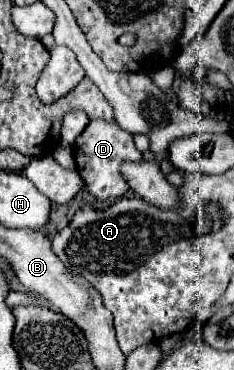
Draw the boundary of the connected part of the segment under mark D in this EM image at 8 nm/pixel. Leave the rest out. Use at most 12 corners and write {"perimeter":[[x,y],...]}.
{"perimeter":[[89,121],[73,145],[77,171],[95,199],[123,197],[119,167],[139,161],[131,133]]}

